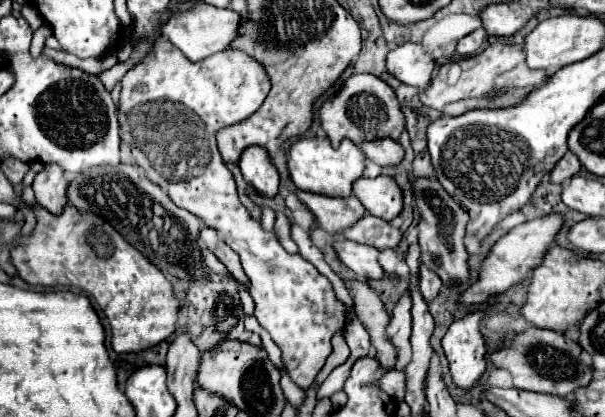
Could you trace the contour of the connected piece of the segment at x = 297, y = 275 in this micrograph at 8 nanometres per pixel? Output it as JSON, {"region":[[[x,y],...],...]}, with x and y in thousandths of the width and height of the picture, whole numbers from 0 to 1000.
{"region":[[[263,91],[253,129],[243,134],[233,153],[220,158],[203,182],[200,201],[200,331],[217,350],[223,388],[240,408],[243,427],[253,441],[276,456],[279,475],[293,494],[329,518],[339,542],[359,552],[369,566],[372,585],[395,609],[398,638],[415,671],[412,700],[421,719],[421,763],[448,801],[451,820],[468,839],[468,868],[481,911],[494,930],[507,935],[534,882],[540,854],[547,849],[547,806],[574,772],[574,739],[554,715],[547,676],[531,662],[517,633],[501,624],[494,609],[474,609],[451,556],[438,556],[428,532],[415,528],[412,508],[392,475],[385,417],[365,384],[355,345],[355,317],[362,307],[408,288],[438,245],[448,201],[435,158],[395,120],[369,120],[339,144],[316,149],[276,91]]]}

